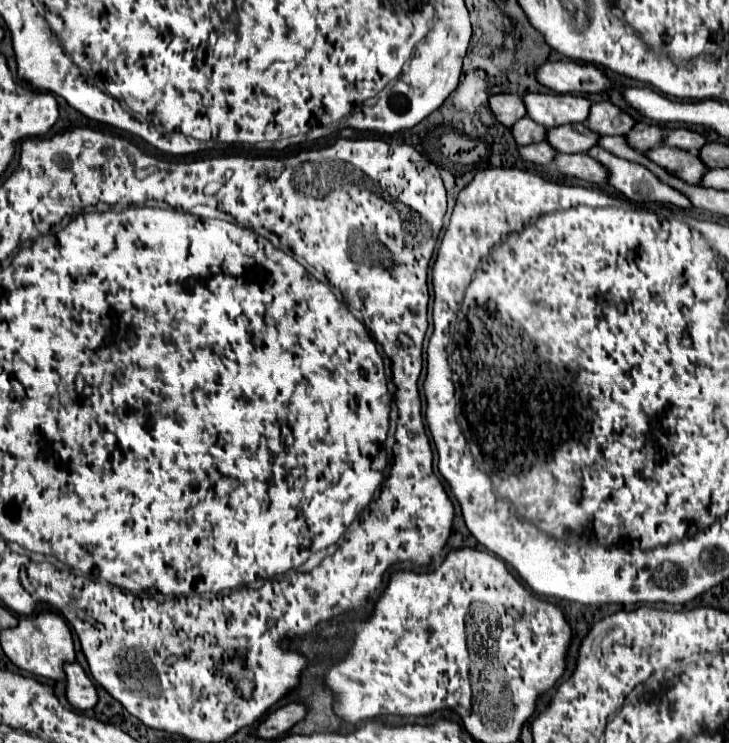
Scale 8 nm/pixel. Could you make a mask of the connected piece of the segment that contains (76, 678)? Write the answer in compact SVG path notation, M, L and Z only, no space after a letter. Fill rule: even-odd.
M68 662L64 664L66 672L66 700L70 702L72 708L84 712L96 706L98 696L96 696L96 686L94 682L86 676L82 666L78 662Z

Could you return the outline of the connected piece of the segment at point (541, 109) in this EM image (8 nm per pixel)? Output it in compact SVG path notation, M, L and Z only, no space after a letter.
M524 94L522 100L526 116L546 128L584 124L590 112L590 100L576 94Z

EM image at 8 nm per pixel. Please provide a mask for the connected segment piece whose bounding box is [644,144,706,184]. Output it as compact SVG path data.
M664 144L650 148L648 152L644 152L644 156L650 156L654 164L660 164L664 166L664 170L680 176L680 180L684 180L686 184L698 184L700 176L706 172L706 166L700 162L698 156Z

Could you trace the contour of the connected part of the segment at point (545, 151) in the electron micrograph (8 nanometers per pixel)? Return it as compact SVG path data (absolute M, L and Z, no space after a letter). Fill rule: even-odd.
M540 142L540 144L528 144L528 146L518 146L518 154L528 160L528 162L534 162L534 164L550 164L556 156L556 150L546 144L546 142Z

